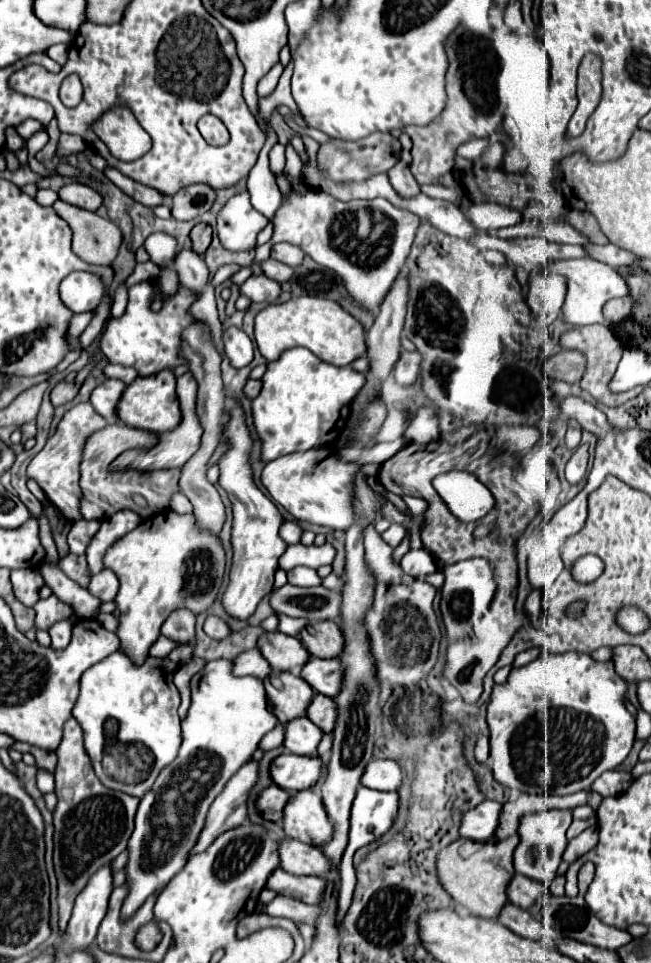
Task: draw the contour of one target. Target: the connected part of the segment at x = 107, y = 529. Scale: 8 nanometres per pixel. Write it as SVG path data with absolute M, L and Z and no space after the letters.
M129 509L117 511L109 519L103 519L101 529L97 531L97 535L93 537L93 541L89 543L89 549L87 549L89 569L93 573L105 571L107 567L103 565L103 559L105 559L107 549L111 545L115 545L121 537L125 537L129 531L133 531L141 521L143 519L135 511L129 511Z

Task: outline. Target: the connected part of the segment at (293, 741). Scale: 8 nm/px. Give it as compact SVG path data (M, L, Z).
M293 719L293 723L285 725L285 741L283 747L289 753L297 755L313 755L321 743L323 731L309 719Z

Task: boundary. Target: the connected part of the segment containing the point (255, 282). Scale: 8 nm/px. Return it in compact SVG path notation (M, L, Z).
M265 275L261 277L249 277L241 285L241 295L247 295L255 303L275 303L281 295L281 285L273 279L267 279Z

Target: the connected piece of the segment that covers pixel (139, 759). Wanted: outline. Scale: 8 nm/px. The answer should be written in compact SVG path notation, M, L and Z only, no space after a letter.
M117 649L113 655L89 667L81 677L81 693L77 705L73 707L73 717L79 721L85 733L85 749L91 757L93 769L105 787L115 791L125 791L141 799L145 791L157 779L161 767L169 765L177 757L177 749L181 745L181 719L179 719L179 691L173 683L179 665L169 657L157 659L147 657L145 663L137 665L123 649Z

